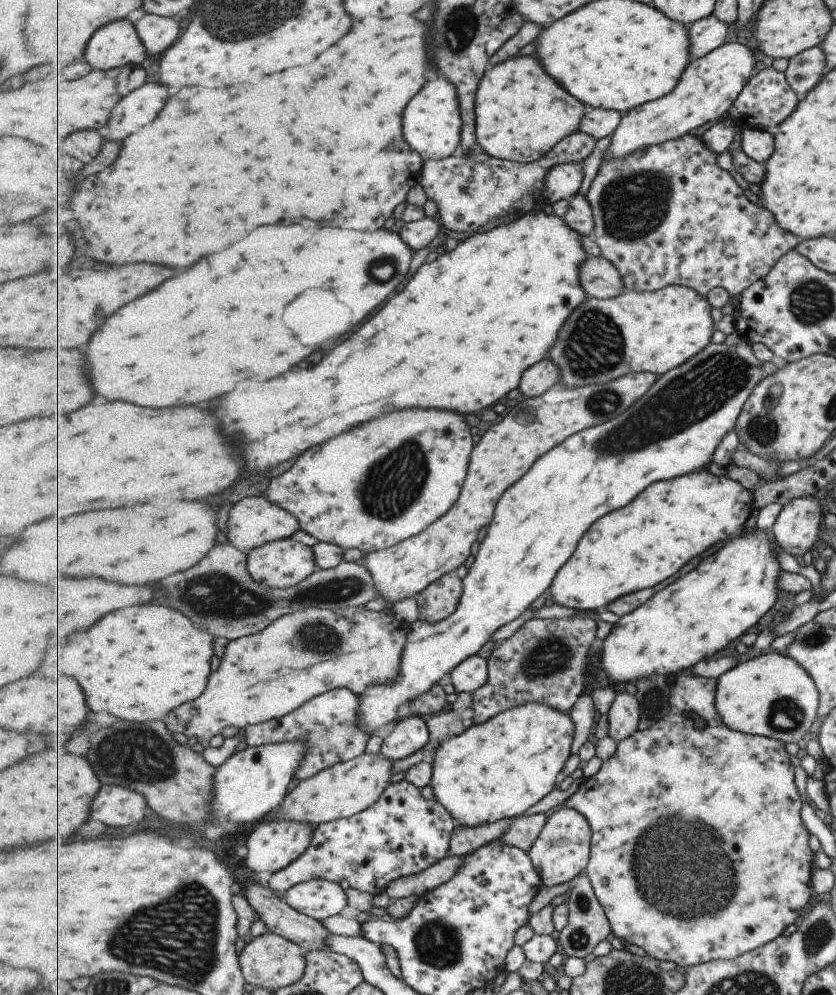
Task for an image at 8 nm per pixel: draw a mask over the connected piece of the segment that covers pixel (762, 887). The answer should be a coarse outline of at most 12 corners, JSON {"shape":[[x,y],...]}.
{"shape":[[717,679],[564,805],[616,938],[691,968],[774,941],[815,853],[785,743]]}

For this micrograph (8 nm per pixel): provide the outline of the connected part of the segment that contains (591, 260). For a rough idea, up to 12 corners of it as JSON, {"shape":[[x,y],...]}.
{"shape":[[605,257],[582,266],[589,297],[607,300],[626,291],[623,276]]}

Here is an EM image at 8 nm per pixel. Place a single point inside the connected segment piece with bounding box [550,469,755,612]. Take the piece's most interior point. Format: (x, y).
(671, 523)

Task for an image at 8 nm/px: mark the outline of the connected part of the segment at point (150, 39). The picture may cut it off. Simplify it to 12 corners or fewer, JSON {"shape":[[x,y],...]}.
{"shape":[[147,14],[135,23],[150,58],[178,41],[175,18]]}

